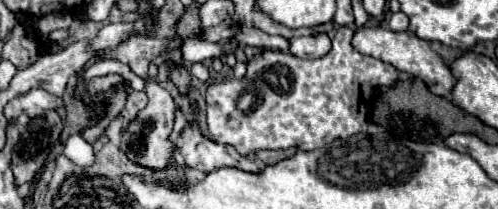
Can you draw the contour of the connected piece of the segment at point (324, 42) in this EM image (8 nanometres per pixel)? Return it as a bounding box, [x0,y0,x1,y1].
[291,34,331,58]

